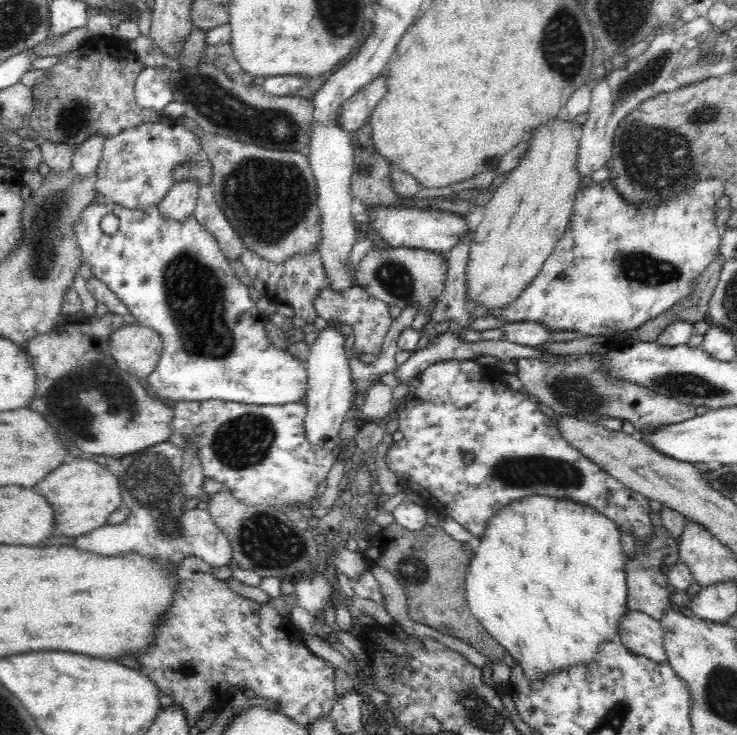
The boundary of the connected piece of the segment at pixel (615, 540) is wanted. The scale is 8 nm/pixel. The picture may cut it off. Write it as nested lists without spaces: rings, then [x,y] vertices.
[[[542,495],[511,502],[488,522],[480,549],[467,566],[467,605],[488,635],[520,665],[530,685],[562,669],[596,662],[600,646],[619,634],[620,621],[629,611],[621,533],[588,505]]]

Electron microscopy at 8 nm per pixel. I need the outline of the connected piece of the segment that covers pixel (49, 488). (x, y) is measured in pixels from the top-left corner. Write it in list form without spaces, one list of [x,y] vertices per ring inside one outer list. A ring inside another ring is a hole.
[[[82,452],[68,462],[70,464],[64,464],[58,470],[50,472],[42,482],[34,486],[34,490],[52,504],[58,535],[74,538],[107,525],[111,514],[123,504],[123,498],[117,476],[107,467],[92,462],[90,458],[86,460]]]

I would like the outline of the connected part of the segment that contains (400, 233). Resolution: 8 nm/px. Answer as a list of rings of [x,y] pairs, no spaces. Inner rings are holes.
[[[417,206],[374,207],[371,210],[373,221],[369,226],[377,232],[384,245],[392,248],[416,248],[434,250],[448,254],[470,231],[466,217],[439,209],[419,209]]]

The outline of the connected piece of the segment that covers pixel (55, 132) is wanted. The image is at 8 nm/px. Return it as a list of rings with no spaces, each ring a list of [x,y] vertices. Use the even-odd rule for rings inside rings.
[[[118,37],[90,38],[81,49],[58,56],[54,67],[46,71],[46,78],[31,87],[33,92],[33,110],[28,116],[27,128],[43,136],[48,143],[68,143],[74,152],[85,140],[94,135],[107,138],[116,136],[126,129],[136,128],[144,123],[165,121],[162,112],[142,109],[136,103],[136,80],[146,68],[139,58],[133,56],[126,41]]]

